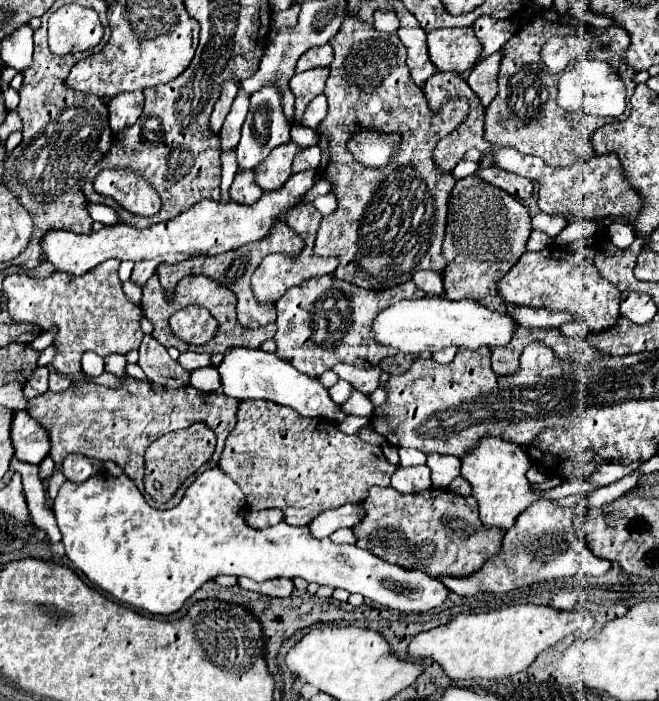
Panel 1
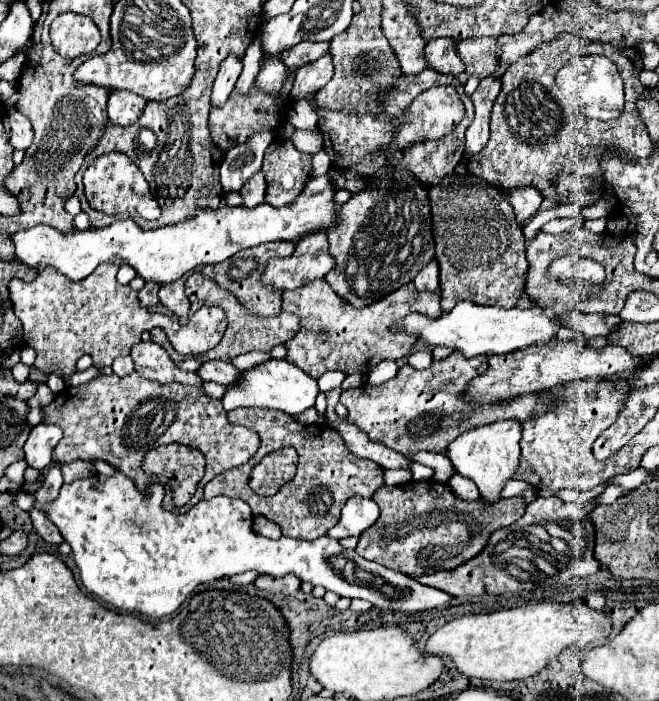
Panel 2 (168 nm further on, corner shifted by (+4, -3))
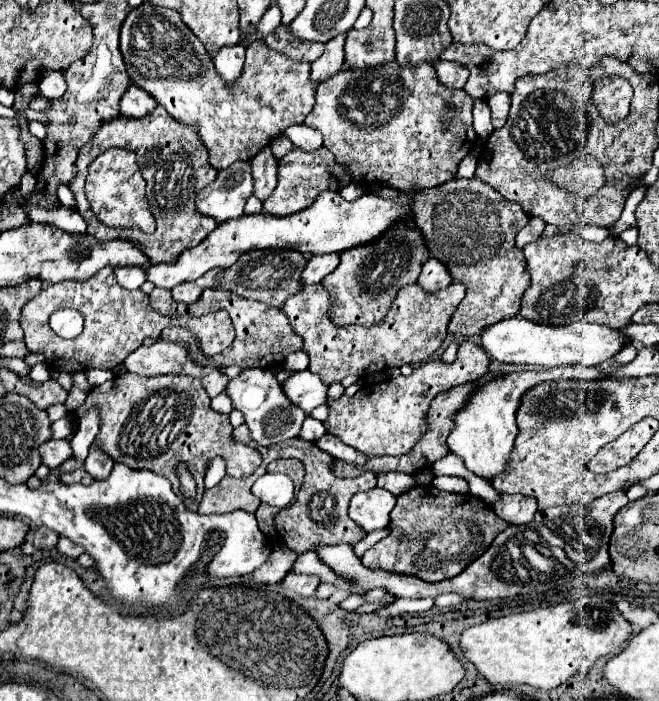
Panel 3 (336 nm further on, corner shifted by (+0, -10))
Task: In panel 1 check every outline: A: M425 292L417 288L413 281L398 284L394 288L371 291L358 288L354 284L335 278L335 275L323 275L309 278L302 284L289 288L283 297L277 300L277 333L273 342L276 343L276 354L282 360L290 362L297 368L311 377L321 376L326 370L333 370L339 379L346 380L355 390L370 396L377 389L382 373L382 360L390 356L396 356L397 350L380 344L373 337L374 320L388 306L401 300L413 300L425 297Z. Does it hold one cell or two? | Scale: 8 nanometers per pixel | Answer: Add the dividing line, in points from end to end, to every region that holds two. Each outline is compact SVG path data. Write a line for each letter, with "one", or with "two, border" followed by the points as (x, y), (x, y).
A: two, border (381, 366), (377, 364), (360, 368), (351, 363), (341, 361), (332, 369)

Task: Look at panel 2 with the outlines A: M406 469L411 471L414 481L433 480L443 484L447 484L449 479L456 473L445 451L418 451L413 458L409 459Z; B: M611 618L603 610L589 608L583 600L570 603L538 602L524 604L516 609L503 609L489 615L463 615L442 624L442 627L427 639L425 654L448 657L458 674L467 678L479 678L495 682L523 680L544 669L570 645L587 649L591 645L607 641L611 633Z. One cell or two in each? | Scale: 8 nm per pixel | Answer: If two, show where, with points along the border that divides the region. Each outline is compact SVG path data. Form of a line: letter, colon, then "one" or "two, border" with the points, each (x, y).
A: two, border (411, 459), (428, 466), (432, 470), (432, 479)
B: one

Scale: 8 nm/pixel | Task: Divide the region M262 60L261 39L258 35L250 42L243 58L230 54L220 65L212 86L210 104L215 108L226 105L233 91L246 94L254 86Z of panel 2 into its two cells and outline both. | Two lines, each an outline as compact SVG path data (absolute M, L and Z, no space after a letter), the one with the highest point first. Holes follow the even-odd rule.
M258 35L253 38L253 41L250 42L248 49L245 51L245 55L242 58L241 74L236 81L234 91L246 94L251 90L251 86L254 86L255 79L259 73L261 60L261 39Z
M230 54L229 57L222 61L210 95L212 107L222 108L222 106L226 105L226 101L234 91L241 70L242 58L237 57L235 54Z

